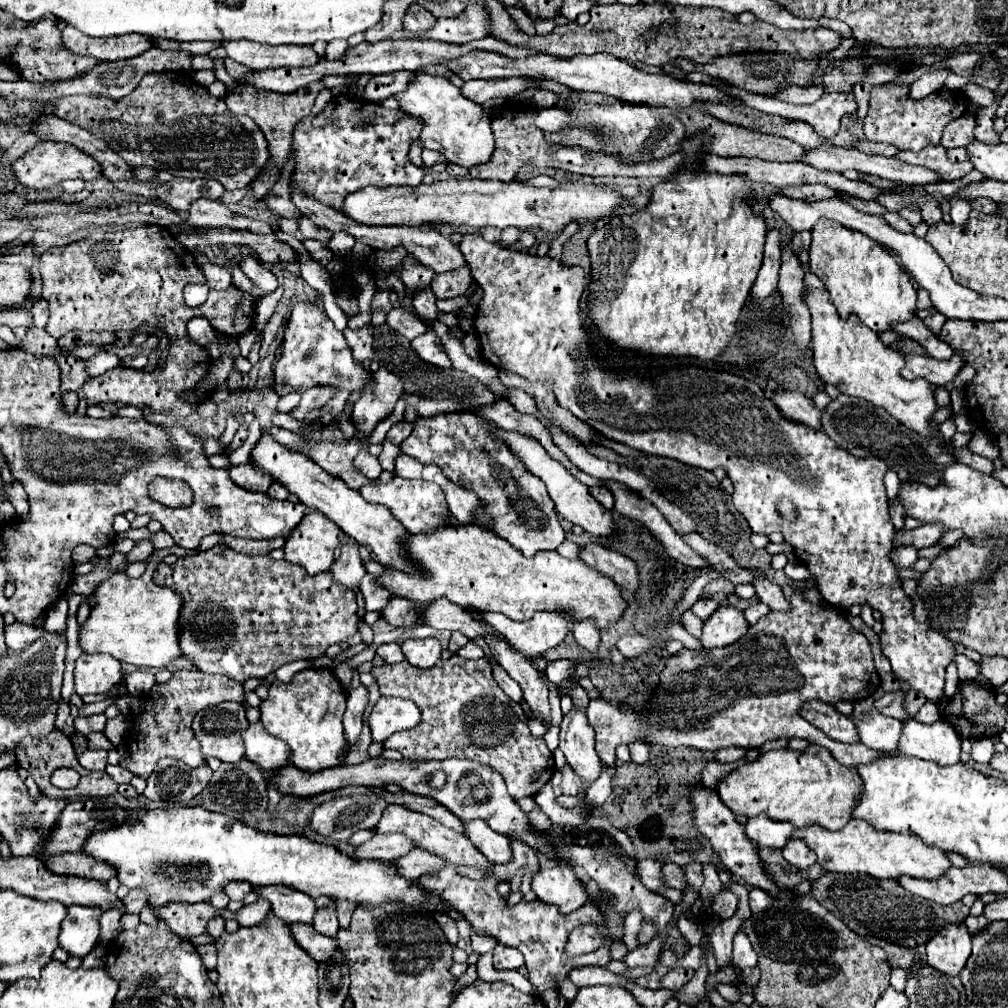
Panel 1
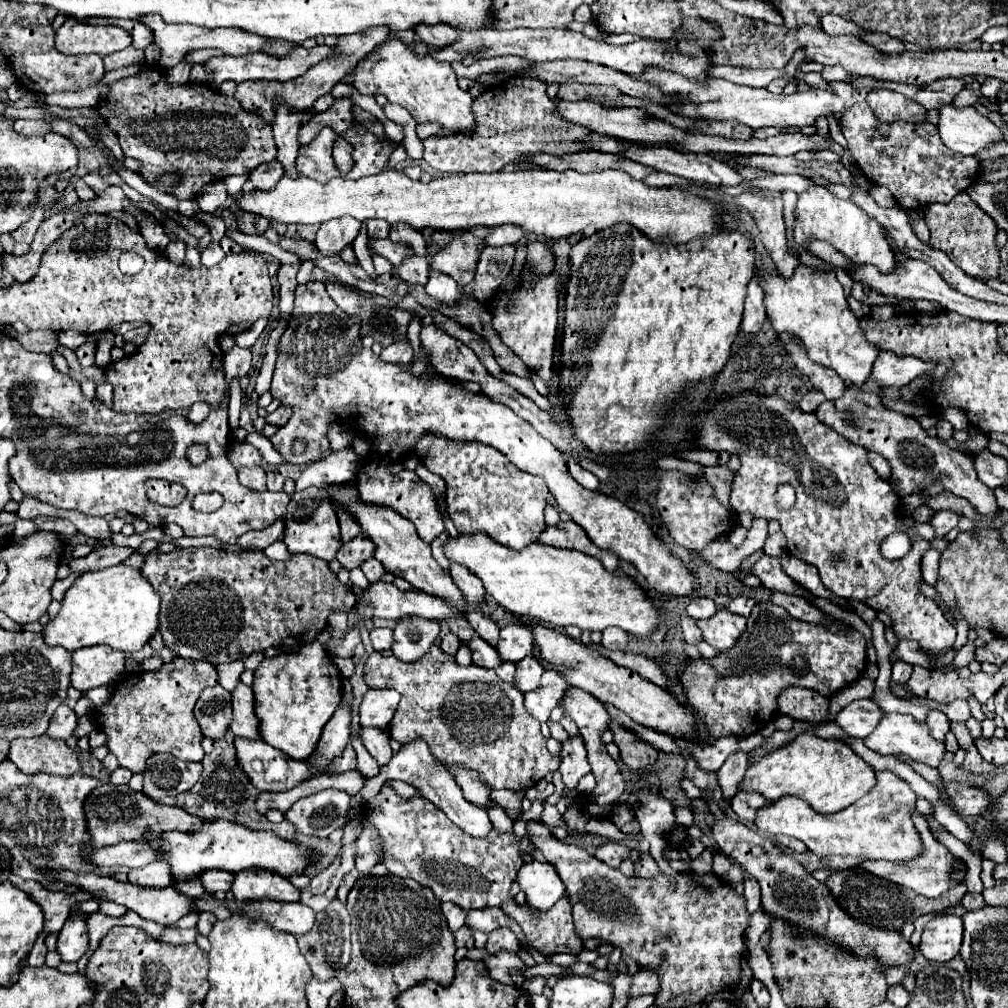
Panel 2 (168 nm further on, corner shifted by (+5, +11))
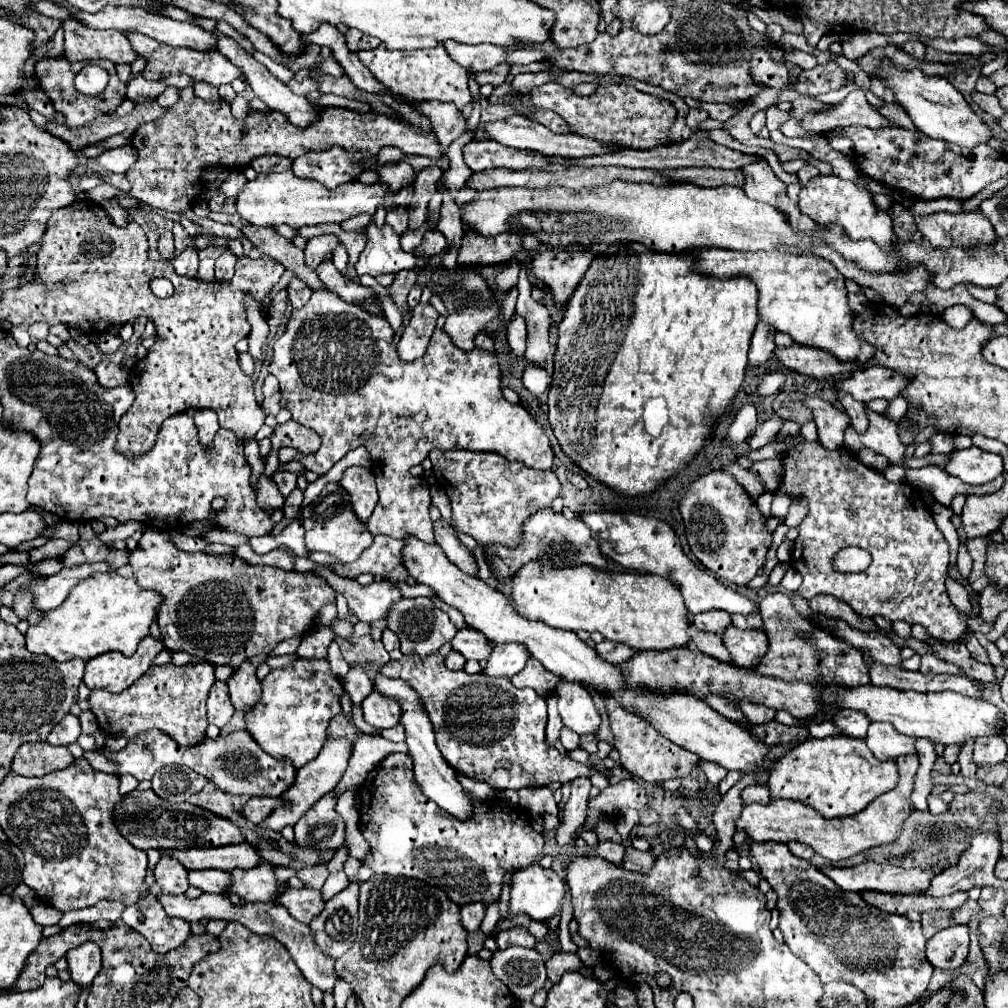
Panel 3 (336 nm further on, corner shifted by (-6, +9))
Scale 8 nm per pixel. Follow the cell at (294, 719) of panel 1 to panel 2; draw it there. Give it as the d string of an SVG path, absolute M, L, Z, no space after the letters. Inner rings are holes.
M319 641L301 647L297 653L279 653L273 659L265 659L255 671L255 681L253 681L255 713L259 713L259 721L261 721L259 729L263 729L263 741L281 749L291 759L309 759L317 749L325 723L331 719L331 715L341 703L341 689L343 689L341 673L331 661L331 655L325 651L325 647Z

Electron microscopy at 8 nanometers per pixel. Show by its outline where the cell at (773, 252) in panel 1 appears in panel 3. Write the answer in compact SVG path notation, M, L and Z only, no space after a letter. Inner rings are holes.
M758 323L754 337L752 337L752 345L748 351L748 365L750 367L760 367L766 365L772 359L772 351L774 351L774 329L768 329L766 323Z

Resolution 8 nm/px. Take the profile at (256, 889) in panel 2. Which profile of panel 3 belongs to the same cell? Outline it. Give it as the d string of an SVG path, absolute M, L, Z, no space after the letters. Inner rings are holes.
M262 863L254 869L234 869L230 875L232 883L222 895L238 895L244 901L276 901L278 881L272 865Z

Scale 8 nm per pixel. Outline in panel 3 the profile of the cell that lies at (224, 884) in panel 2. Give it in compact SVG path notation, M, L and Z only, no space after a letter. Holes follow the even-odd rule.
M204 869L204 871L190 871L188 883L202 889L204 893L222 893L230 885L230 873L218 869Z

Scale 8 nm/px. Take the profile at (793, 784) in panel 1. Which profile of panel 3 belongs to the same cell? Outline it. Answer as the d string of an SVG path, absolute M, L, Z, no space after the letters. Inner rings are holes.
M848 735L824 739L808 737L804 743L792 747L786 755L782 755L768 777L772 797L802 801L826 817L856 815L866 809L876 797L890 791L896 783L896 761L876 759L866 747L864 739L854 739Z

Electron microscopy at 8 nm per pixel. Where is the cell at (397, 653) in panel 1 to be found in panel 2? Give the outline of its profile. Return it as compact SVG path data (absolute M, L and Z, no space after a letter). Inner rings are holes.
M373 629L371 643L375 651L387 651L393 645L393 631L391 629Z

